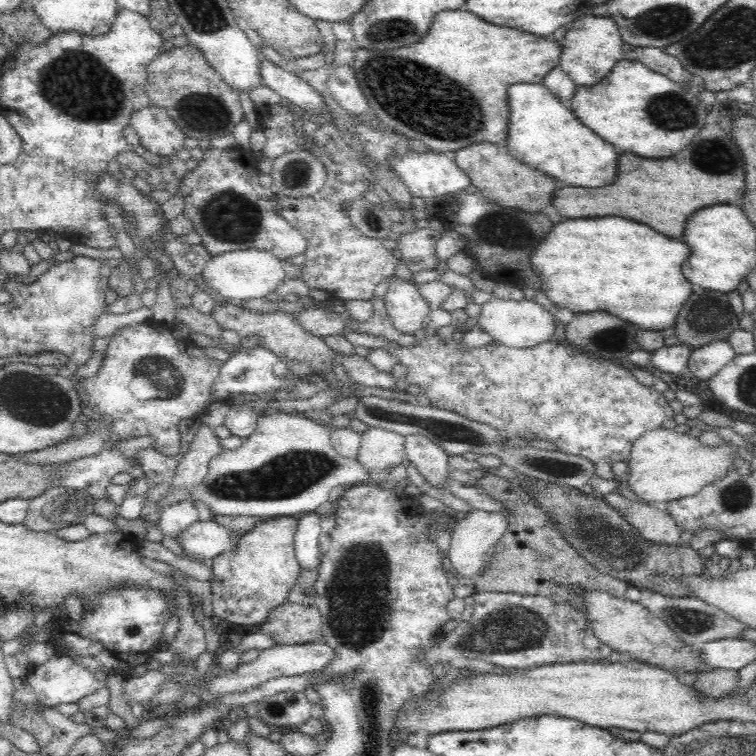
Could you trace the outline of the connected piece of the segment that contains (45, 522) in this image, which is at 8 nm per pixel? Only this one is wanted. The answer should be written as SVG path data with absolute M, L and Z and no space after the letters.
M52 486L40 496L28 499L28 511L23 523L32 531L54 531L69 525L84 523L94 509L95 498L86 490L71 486Z

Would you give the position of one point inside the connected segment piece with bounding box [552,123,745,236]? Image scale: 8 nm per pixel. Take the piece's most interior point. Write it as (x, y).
(662, 193)

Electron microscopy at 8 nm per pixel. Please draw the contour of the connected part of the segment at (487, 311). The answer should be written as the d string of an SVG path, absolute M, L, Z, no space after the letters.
M493 298L482 305L482 314L478 323L495 343L502 343L510 348L527 349L537 344L552 341L557 320L541 304L534 299L504 300Z

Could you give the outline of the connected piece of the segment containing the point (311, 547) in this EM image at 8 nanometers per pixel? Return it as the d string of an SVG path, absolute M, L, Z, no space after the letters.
M315 512L300 513L298 518L298 528L294 536L296 557L302 570L306 572L318 572L322 551L319 544L321 529L320 515Z

